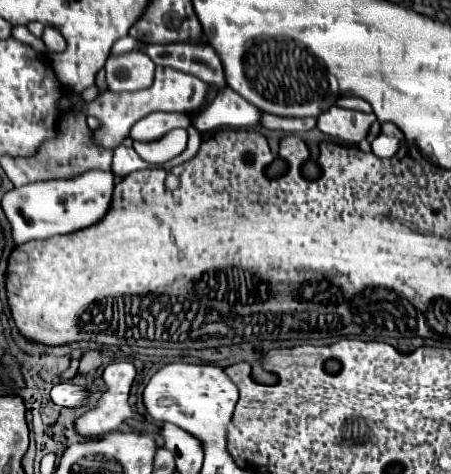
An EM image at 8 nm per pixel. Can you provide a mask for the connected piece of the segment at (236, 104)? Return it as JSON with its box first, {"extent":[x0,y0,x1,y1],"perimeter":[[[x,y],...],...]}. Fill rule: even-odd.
{"extent":[195,88,259,134],"perimeter":[[[231,88],[217,92],[213,104],[195,118],[195,128],[205,134],[215,128],[255,128],[259,126],[259,110],[237,96]]]}

